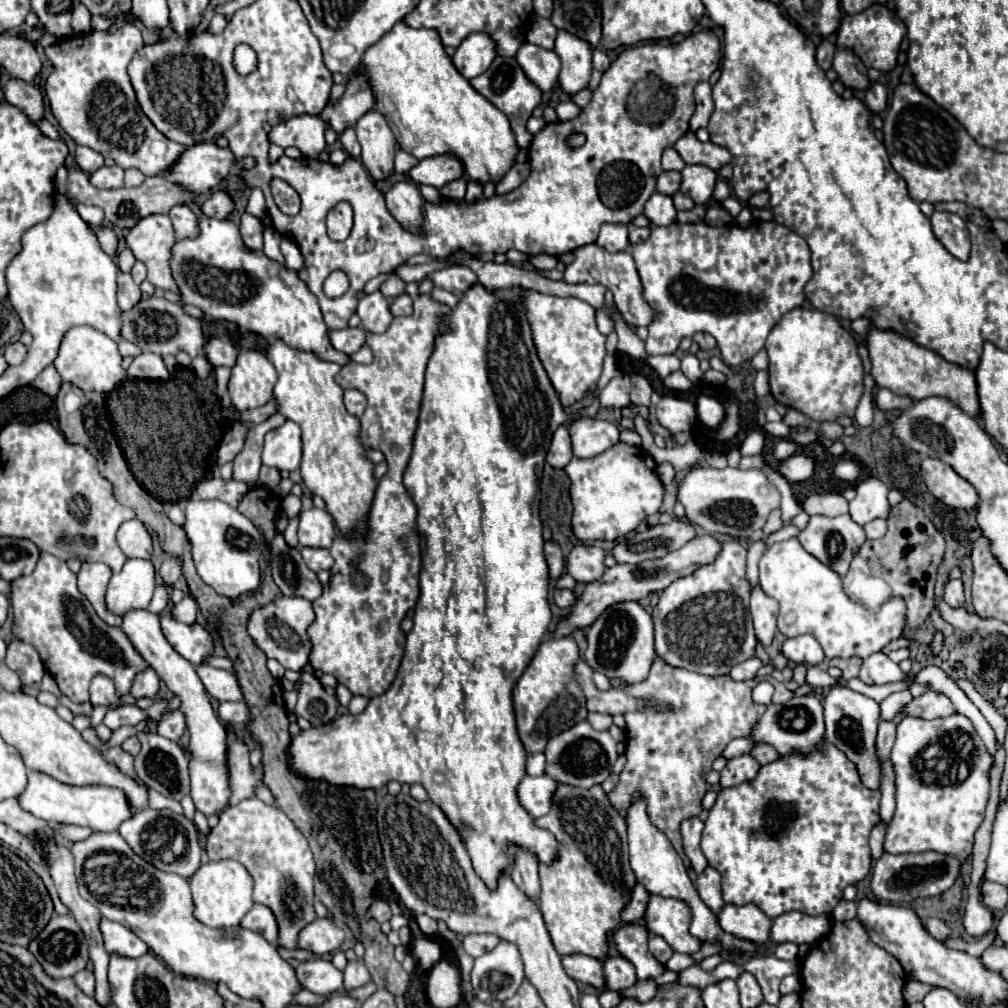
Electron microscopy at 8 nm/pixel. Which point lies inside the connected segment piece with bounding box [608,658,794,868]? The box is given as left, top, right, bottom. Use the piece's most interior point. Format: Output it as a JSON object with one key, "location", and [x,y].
{"location":[669,753]}

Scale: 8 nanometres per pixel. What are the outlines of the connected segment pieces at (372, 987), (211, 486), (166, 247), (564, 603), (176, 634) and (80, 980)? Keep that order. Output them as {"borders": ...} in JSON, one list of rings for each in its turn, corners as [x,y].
{"borders":[[[[368,982],[366,986],[362,986],[362,988],[354,988],[354,990],[344,990],[348,996],[352,996],[352,998],[356,998],[356,1000],[366,1000],[372,992],[376,992],[376,984],[374,982]]],[[[202,480],[196,486],[196,496],[202,500],[210,500],[210,498],[218,498],[226,504],[230,504],[232,508],[238,506],[238,502],[244,498],[244,494],[248,492],[248,488],[240,488],[238,482],[226,482],[226,480]]],[[[146,216],[128,232],[126,244],[132,248],[134,256],[146,264],[148,280],[156,288],[178,292],[170,270],[170,256],[172,246],[176,244],[176,236],[168,216]]],[[[554,590],[554,602],[560,608],[570,608],[576,602],[576,594],[572,590]]],[[[170,612],[162,614],[160,624],[162,624],[162,632],[164,632],[166,640],[172,644],[172,648],[180,656],[190,660],[194,666],[204,664],[204,660],[208,656],[212,656],[214,638],[202,624],[178,622],[176,618],[172,618]]],[[[80,970],[76,976],[74,976],[74,982],[76,986],[86,994],[86,996],[92,996],[94,994],[94,976],[90,970]]]]}

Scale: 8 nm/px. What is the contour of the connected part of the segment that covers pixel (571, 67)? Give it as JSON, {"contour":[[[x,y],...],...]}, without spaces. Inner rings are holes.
{"contour":[[[558,32],[554,52],[562,60],[562,70],[558,76],[560,88],[568,96],[588,88],[592,74],[592,48],[570,32]]]}

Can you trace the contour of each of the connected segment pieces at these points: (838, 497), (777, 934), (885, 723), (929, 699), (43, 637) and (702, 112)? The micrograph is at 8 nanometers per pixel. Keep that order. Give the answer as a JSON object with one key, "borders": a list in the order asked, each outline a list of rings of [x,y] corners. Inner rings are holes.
{"borders":[[[[814,494],[808,496],[802,504],[804,512],[810,516],[840,516],[848,514],[848,502],[842,498],[842,494]]],[[[786,912],[772,922],[772,940],[776,944],[794,942],[794,944],[814,944],[818,938],[826,936],[832,928],[830,916]]],[[[880,720],[878,740],[876,740],[880,760],[886,760],[890,756],[894,740],[896,740],[896,724],[894,724],[894,720]]],[[[926,692],[920,698],[914,698],[908,706],[904,706],[904,712],[908,716],[918,716],[918,718],[944,718],[954,714],[954,704],[948,700],[948,696],[940,692]]],[[[44,552],[30,576],[14,580],[10,600],[14,600],[14,638],[24,640],[38,650],[62,694],[76,704],[88,700],[88,684],[94,676],[102,674],[112,678],[116,696],[122,696],[130,690],[136,674],[148,668],[148,662],[132,646],[128,636],[118,626],[108,626],[96,616],[92,604],[88,604],[76,588],[76,574],[64,560],[52,554]]],[[[700,82],[694,90],[694,96],[696,96],[696,112],[690,118],[690,130],[692,132],[706,126],[710,116],[712,116],[714,104],[712,104],[712,86],[710,86],[710,82]]]]}

